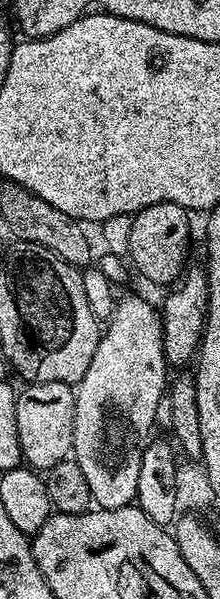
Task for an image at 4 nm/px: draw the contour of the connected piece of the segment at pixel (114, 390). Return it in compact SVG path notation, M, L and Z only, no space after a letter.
M126 297L114 306L114 315L99 336L96 355L84 379L80 379L74 394L74 451L73 460L77 461L84 479L90 488L93 500L99 509L115 509L131 504L138 495L140 479L141 452L137 447L145 446L154 425L154 412L157 404L168 391L168 366L164 355L162 338L162 318L159 310L154 309L142 297Z

